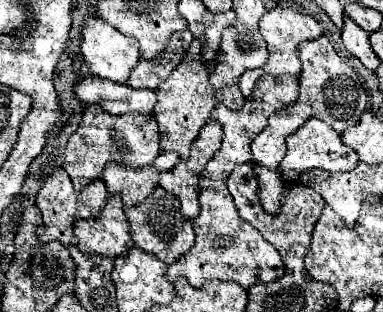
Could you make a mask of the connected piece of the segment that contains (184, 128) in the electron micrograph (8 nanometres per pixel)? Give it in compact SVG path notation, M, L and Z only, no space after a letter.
M194 38L185 59L156 89L158 103L152 113L154 113L154 119L158 121L160 133L164 135L164 139L160 141L160 147L164 151L176 151L180 155L180 159L188 159L188 151L190 151L192 141L198 137L200 129L210 121L212 109L216 107L218 101L224 101L224 105L230 109L242 109L244 101L246 101L238 85L228 85L228 89L220 89L220 91L212 89L212 85L208 81L210 79L208 65L204 64L201 57L204 44L204 40Z

